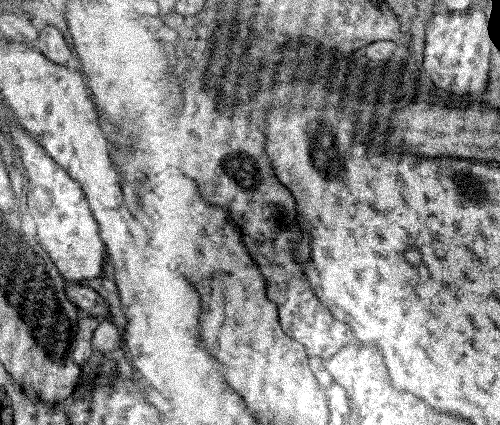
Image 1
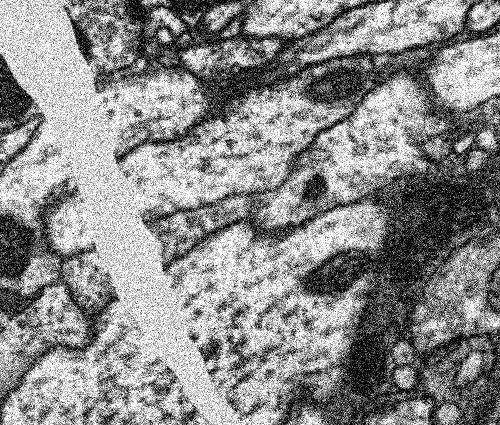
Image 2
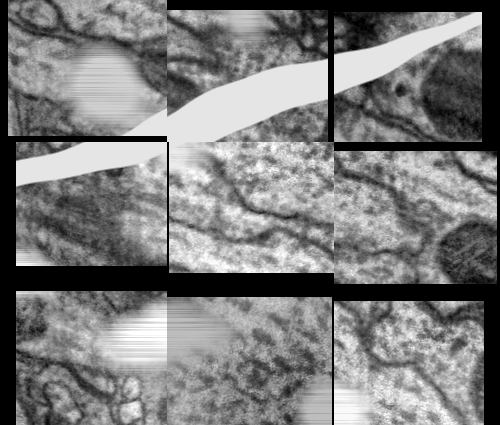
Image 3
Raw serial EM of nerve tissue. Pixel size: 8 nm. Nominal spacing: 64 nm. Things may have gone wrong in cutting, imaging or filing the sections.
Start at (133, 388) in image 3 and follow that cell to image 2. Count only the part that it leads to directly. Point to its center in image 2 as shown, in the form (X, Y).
(404, 354)

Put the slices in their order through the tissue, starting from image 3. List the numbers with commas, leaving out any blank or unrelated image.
3, 2, 1

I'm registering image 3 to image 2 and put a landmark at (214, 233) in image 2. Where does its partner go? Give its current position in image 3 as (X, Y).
(314, 245)

